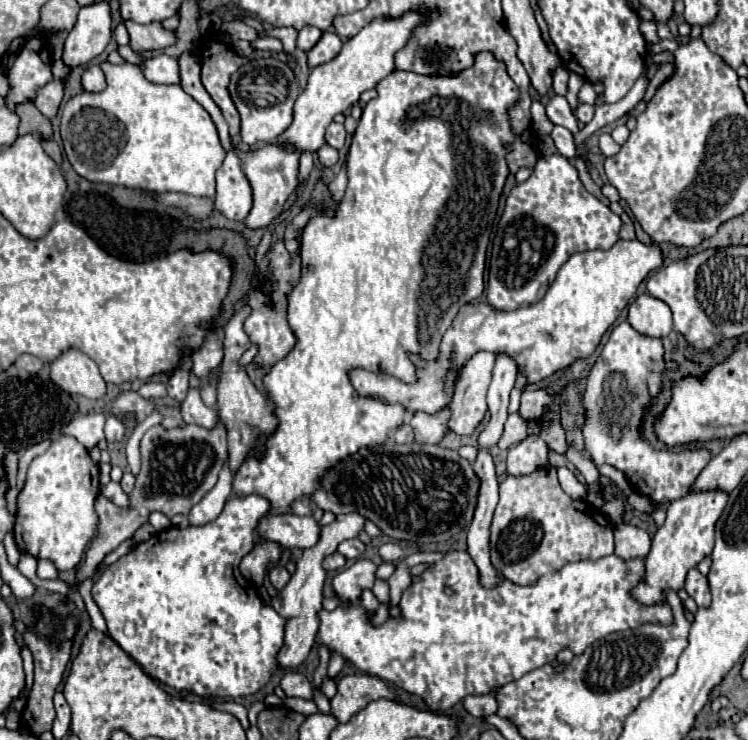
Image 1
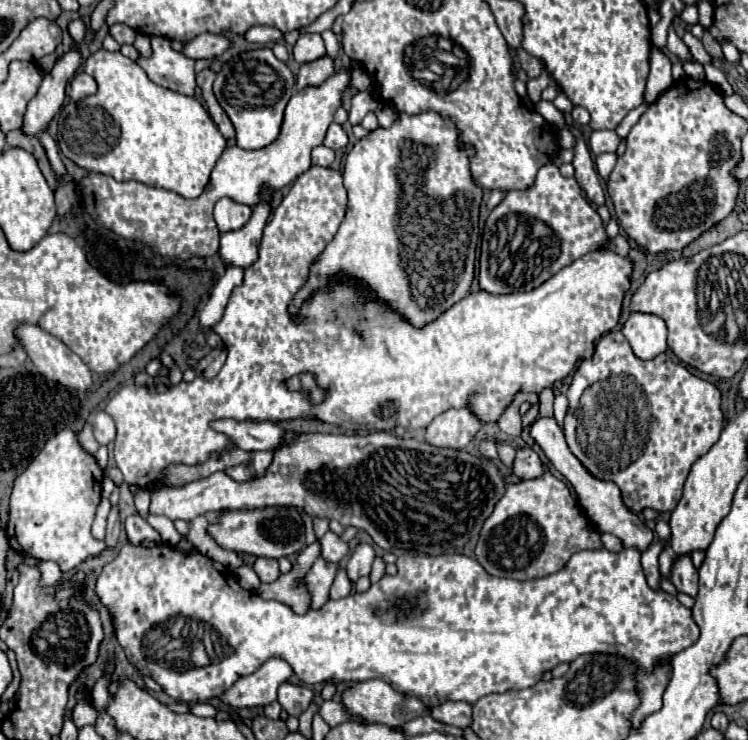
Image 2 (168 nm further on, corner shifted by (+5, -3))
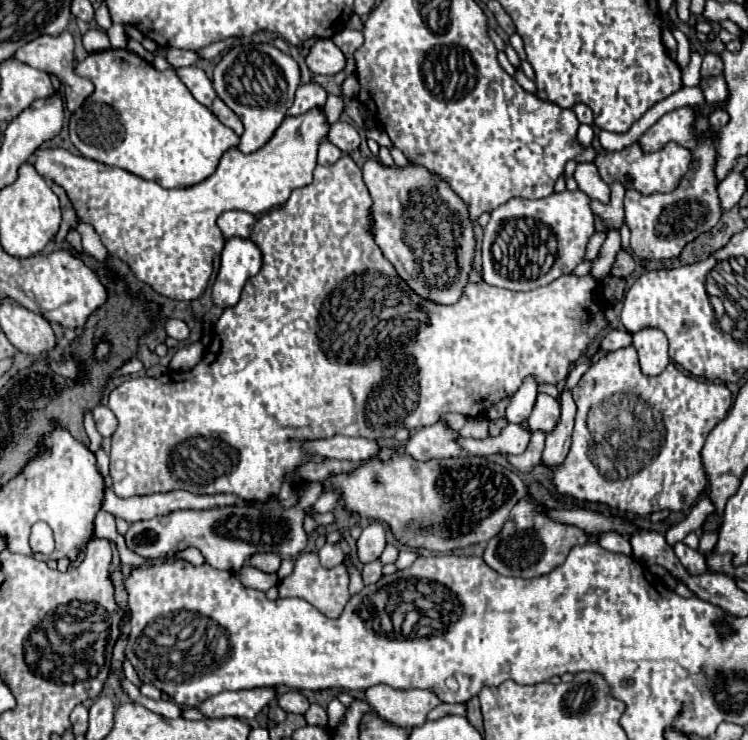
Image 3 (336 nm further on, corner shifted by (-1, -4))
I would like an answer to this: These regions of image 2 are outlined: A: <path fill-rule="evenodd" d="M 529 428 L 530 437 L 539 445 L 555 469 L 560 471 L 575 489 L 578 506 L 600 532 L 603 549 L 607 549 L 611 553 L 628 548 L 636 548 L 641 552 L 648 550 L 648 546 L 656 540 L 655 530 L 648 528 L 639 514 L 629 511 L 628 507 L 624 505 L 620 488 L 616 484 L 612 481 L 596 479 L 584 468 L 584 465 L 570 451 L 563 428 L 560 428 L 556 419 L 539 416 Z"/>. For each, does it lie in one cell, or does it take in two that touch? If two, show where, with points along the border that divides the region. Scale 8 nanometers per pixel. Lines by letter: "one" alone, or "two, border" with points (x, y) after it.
A: two, border (600, 532), (613, 534), (625, 548)

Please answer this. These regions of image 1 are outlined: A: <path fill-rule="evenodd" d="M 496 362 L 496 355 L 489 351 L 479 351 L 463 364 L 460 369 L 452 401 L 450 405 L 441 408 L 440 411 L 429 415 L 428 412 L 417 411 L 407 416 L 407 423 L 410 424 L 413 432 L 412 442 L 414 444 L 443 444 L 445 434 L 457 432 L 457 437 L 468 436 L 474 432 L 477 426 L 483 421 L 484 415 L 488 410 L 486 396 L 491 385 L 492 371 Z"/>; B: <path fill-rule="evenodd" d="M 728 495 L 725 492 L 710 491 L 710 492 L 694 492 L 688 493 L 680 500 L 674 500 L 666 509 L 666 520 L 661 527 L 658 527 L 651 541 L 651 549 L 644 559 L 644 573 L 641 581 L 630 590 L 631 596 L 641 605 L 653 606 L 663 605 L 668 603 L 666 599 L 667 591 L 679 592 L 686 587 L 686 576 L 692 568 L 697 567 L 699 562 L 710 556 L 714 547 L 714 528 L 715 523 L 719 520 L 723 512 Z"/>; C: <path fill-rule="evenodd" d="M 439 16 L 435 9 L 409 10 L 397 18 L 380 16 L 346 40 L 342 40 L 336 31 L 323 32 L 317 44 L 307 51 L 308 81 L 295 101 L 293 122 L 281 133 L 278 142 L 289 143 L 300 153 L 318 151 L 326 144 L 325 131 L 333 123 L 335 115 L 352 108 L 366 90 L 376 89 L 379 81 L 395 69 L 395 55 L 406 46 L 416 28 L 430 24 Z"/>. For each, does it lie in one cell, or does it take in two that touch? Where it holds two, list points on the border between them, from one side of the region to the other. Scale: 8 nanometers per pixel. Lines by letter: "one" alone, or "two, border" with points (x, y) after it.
A: two, border (450, 405), (450, 414), (446, 425), (451, 433)
B: one
C: two, border (343, 40), (340, 49), (331, 59), (327, 62), (319, 63), (310, 69)

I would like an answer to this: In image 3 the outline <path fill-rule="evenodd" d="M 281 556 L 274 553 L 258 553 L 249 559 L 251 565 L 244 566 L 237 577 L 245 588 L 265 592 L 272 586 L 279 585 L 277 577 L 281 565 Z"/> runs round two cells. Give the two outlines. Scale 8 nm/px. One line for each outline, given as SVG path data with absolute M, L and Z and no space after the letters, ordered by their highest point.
M258 553L249 559L249 562L254 568L258 568L266 574L276 574L281 565L281 556L274 553Z
M243 565L241 570L237 572L237 577L245 588L265 593L272 586L279 585L277 574L266 574L266 572L261 572L261 570L254 568L252 565Z

